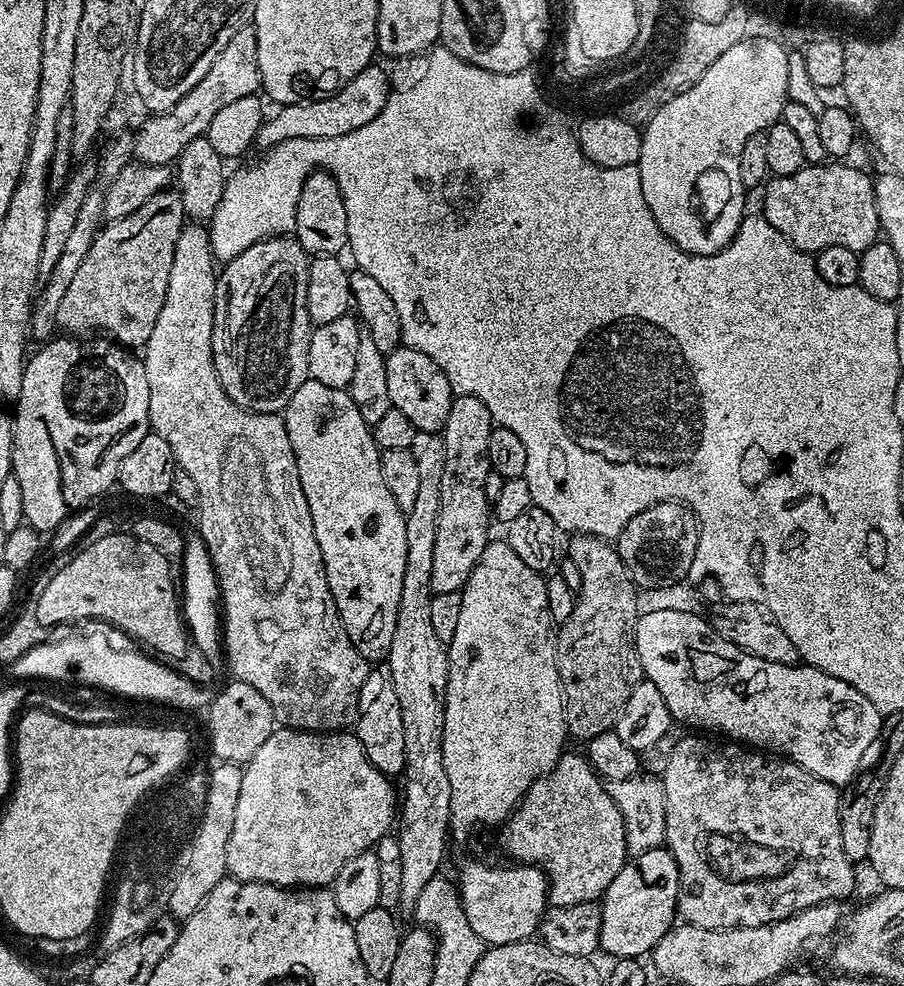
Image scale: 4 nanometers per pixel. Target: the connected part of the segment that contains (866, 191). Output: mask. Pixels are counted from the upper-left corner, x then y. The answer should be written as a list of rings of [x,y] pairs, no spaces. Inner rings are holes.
[[[848,162],[808,164],[794,174],[772,176],[763,185],[763,192],[762,215],[768,219],[770,226],[774,226],[774,230],[778,230],[778,234],[785,236],[800,252],[815,254],[826,246],[850,246],[850,250],[861,253],[881,235],[873,177],[868,177],[860,168],[851,168]]]

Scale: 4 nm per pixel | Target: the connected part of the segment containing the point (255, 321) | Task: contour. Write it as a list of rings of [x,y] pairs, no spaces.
[[[271,238],[264,239],[258,244],[250,246],[239,257],[234,260],[229,260],[223,265],[222,271],[219,273],[216,282],[216,295],[220,298],[220,312],[214,310],[214,316],[220,316],[220,328],[212,328],[216,334],[216,342],[222,346],[228,346],[226,342],[230,340],[230,322],[236,320],[236,330],[238,334],[234,336],[236,340],[240,340],[236,356],[240,356],[240,400],[236,405],[240,408],[245,408],[248,412],[275,412],[283,413],[284,407],[290,402],[290,398],[294,398],[294,390],[298,390],[298,386],[302,386],[302,382],[309,379],[308,374],[308,351],[310,350],[310,338],[312,337],[312,329],[314,325],[310,322],[310,318],[306,314],[306,282],[308,281],[308,265],[310,257],[305,252],[303,246],[299,244],[295,238]]]

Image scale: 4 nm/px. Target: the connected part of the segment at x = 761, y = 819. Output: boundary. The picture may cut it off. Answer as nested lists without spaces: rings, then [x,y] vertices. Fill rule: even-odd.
[[[688,735],[692,736],[682,737],[681,740],[669,750],[668,761],[664,764],[664,776],[662,775],[664,797],[666,798],[666,824],[664,826],[663,847],[667,848],[668,853],[676,859],[676,870],[680,880],[680,893],[678,894],[678,900],[676,902],[676,911],[679,919],[685,924],[692,924],[695,928],[705,928],[706,930],[762,927],[767,921],[768,914],[778,914],[778,909],[770,908],[770,901],[764,896],[760,896],[760,892],[756,892],[752,888],[728,888],[724,884],[720,884],[720,880],[715,880],[714,876],[708,876],[708,872],[704,872],[703,866],[700,865],[700,860],[696,860],[696,852],[692,852],[692,835],[696,833],[696,828],[700,828],[700,824],[704,824],[704,828],[724,828],[726,830],[727,828],[744,828],[744,832],[748,832],[748,836],[756,836],[756,840],[764,840],[764,844],[808,844],[810,842],[842,844],[842,838],[840,837],[841,789],[837,787],[837,785],[831,784],[828,780],[823,780],[814,774],[810,774],[806,769],[800,768],[797,764],[792,763],[791,760],[773,758],[763,751],[749,750],[747,747],[741,746],[736,742],[715,744],[712,740],[703,740],[703,738],[700,737],[703,735]]]

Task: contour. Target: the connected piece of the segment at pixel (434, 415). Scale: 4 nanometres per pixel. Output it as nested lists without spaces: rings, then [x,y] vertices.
[[[401,346],[387,353],[386,386],[390,390],[392,407],[406,414],[421,433],[436,434],[443,429],[450,414],[454,393],[443,368],[438,367],[435,360],[428,357],[427,352]]]

